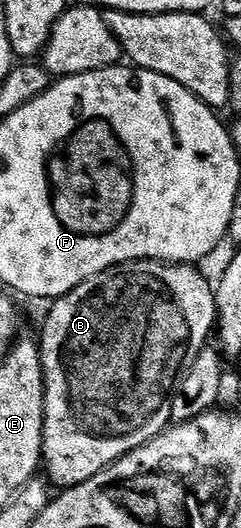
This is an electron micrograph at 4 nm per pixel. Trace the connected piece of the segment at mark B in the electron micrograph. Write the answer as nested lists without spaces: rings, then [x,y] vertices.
[[[145,260],[142,262],[123,262],[121,266],[94,276],[90,280],[78,284],[68,294],[64,294],[51,303],[52,311],[44,322],[44,335],[38,338],[40,359],[44,369],[44,452],[42,466],[60,488],[71,488],[90,480],[98,472],[102,472],[107,466],[117,462],[122,456],[126,456],[131,450],[136,450],[142,444],[146,444],[151,438],[157,438],[163,434],[172,422],[172,404],[169,399],[176,393],[180,385],[182,375],[186,367],[200,355],[205,345],[204,338],[213,337],[214,327],[218,322],[216,309],[216,296],[213,283],[208,283],[202,275],[196,271],[192,264],[179,262],[154,262]]]

